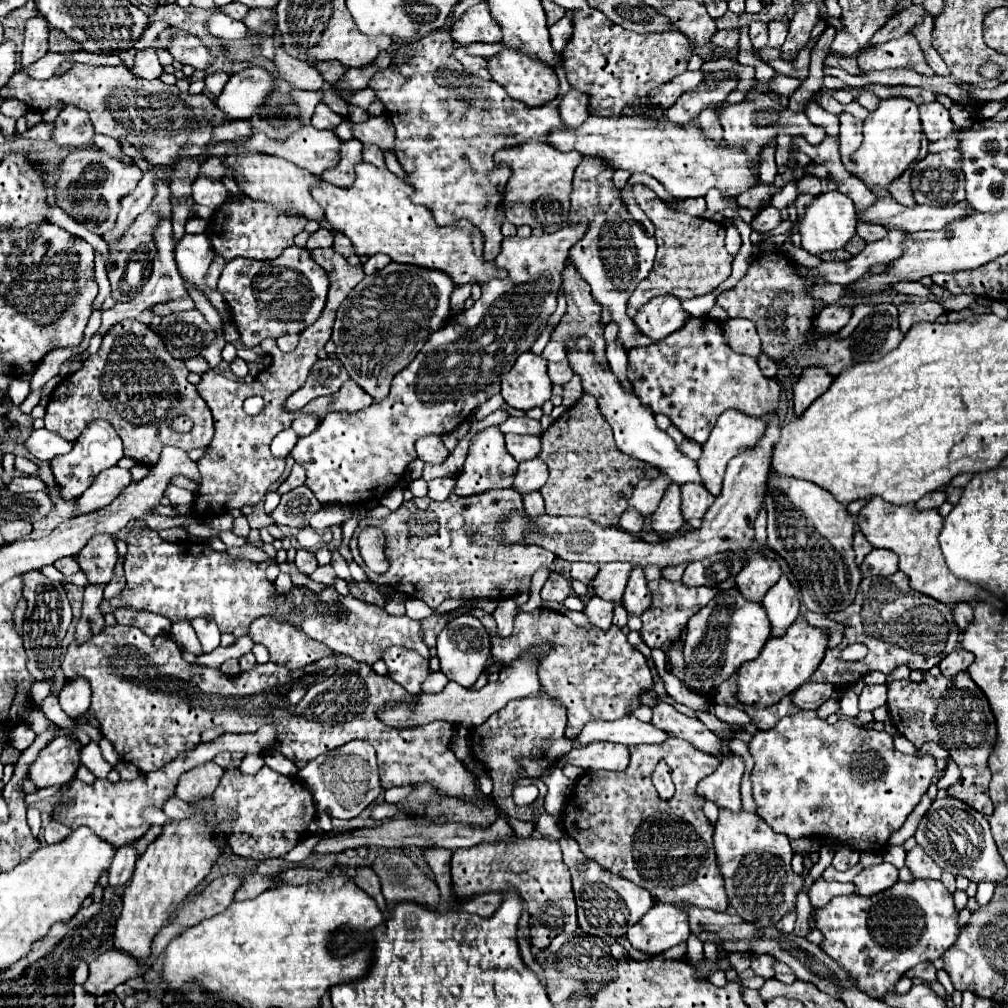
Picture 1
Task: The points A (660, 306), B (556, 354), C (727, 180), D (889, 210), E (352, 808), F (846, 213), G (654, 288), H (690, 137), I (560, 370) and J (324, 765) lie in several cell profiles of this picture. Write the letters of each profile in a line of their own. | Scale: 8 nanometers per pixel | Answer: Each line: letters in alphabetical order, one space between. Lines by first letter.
A
B
C H
D
E J
F
G
I

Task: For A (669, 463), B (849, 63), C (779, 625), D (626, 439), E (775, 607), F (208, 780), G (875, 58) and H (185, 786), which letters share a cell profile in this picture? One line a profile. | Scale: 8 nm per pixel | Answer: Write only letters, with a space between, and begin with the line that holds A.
A D
B
C E
F H
G

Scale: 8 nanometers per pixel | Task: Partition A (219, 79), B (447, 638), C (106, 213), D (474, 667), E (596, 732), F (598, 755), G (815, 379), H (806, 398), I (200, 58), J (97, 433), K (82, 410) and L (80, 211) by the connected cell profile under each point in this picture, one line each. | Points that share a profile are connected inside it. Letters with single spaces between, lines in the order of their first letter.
A
B D
C L
E
F
G H
I
J
K

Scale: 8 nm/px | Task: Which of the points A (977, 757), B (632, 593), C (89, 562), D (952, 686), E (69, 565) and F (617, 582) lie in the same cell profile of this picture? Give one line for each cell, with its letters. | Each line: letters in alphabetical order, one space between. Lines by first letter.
A D
B
C
E
F

